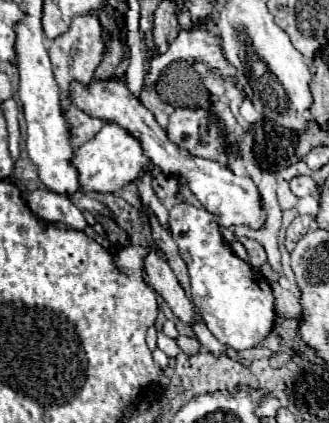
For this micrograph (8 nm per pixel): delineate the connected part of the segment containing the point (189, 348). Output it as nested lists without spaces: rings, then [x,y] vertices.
[[[178,336],[178,346],[180,346],[180,350],[184,352],[184,354],[188,354],[188,356],[194,356],[194,354],[198,354],[200,352],[200,342],[196,340],[196,338],[188,338],[188,336]]]

